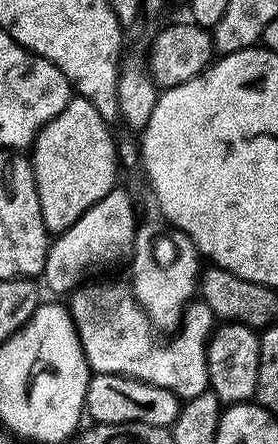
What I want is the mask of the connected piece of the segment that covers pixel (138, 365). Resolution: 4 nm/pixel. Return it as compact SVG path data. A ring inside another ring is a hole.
M118 279L94 282L98 281L87 281L74 288L68 299L70 316L74 319L91 372L116 373L148 381L176 393L182 401L208 390L210 378L206 345L216 326L216 316L206 303L187 302L180 315L182 335L176 336L171 343L161 343L154 336L150 328L152 320L138 302L129 282L121 283Z

